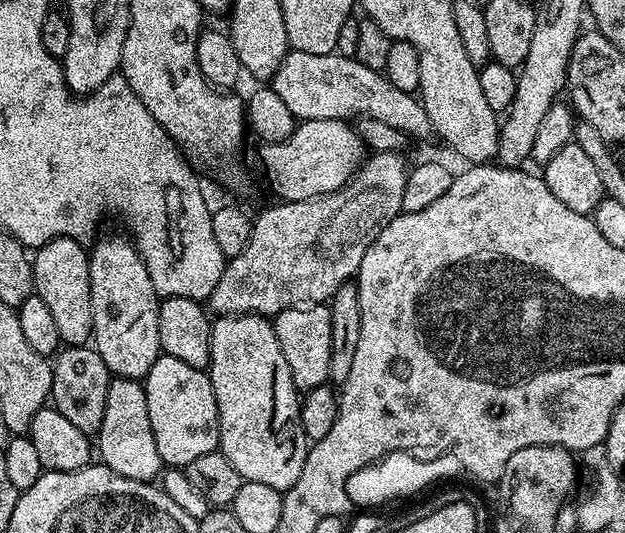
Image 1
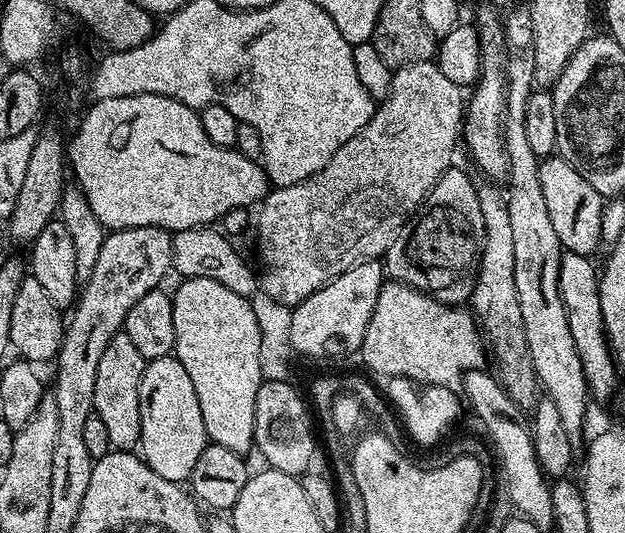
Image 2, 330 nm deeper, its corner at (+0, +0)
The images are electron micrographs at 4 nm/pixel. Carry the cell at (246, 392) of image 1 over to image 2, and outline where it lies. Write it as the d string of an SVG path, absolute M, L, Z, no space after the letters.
M190 276L179 282L181 284L177 286L176 292L171 293L176 343L174 355L178 362L182 362L182 366L186 366L186 374L190 374L194 394L198 394L198 407L202 410L202 422L206 426L208 439L218 446L226 446L226 450L251 453L256 443L254 402L264 380L259 368L261 317L256 317L256 312L252 309L253 301L249 297L234 294L234 290L222 286L222 282L214 282L214 278Z

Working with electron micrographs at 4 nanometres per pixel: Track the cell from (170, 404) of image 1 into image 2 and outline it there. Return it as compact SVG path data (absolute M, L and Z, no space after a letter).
M175 355L145 363L140 383L140 413L142 430L138 448L142 459L148 463L150 470L154 470L154 474L162 474L162 478L187 481L194 470L194 462L198 462L198 454L202 454L210 441L190 374L186 374L186 366L182 366Z

